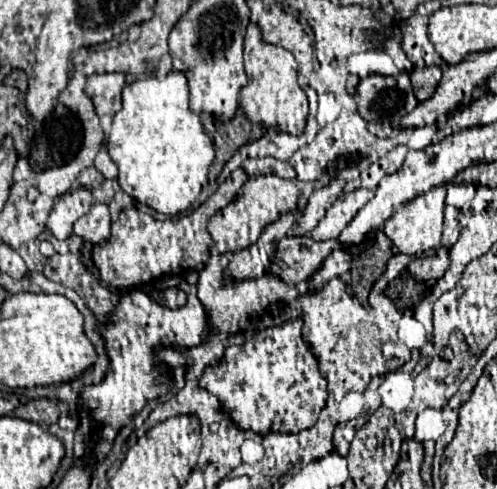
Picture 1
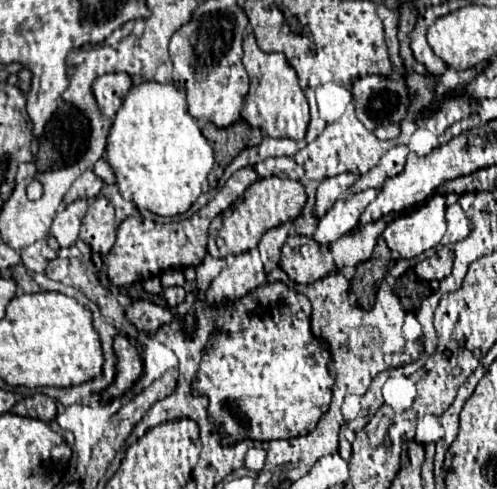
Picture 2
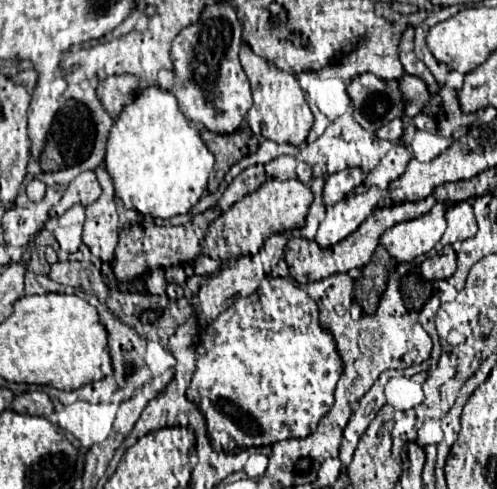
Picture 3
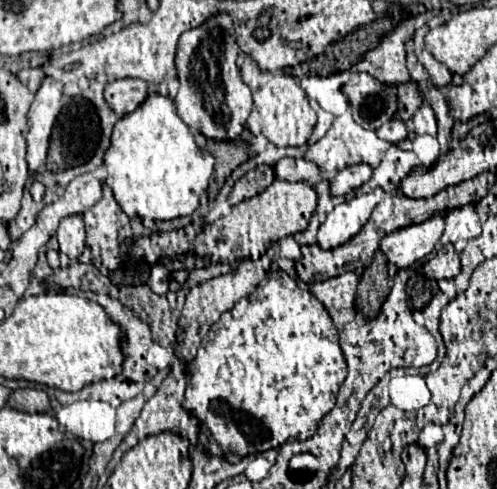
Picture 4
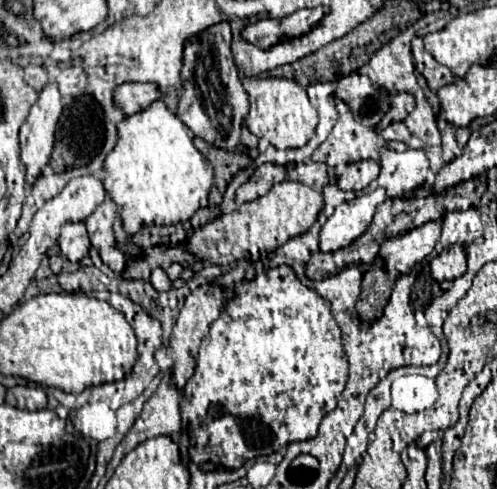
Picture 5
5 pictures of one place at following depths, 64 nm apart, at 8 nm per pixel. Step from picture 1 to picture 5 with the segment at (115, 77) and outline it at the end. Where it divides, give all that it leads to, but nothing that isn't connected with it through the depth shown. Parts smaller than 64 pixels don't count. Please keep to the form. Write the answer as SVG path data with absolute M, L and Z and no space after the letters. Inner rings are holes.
M128 82L116 88L114 92L114 100L116 104L128 114L136 114L142 112L144 108L148 108L148 104L162 100L164 92L156 86L156 84L136 84L136 82Z

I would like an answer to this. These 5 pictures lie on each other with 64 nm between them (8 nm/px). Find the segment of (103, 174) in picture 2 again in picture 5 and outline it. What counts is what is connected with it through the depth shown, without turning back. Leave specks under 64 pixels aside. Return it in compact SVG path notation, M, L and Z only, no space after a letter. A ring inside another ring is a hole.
M106 198L96 208L96 212L92 216L88 216L88 220L86 220L90 242L100 252L102 260L104 260L104 254L110 254L112 248L116 248L114 234L112 234L114 220L116 220L116 204L110 198Z

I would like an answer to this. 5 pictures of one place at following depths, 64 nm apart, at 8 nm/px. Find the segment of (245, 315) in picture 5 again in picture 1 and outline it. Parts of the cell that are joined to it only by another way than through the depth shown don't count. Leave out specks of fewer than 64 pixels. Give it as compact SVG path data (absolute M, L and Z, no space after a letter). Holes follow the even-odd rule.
M296 318L282 326L258 330L244 344L228 346L224 360L204 370L200 386L220 400L222 412L240 430L252 430L258 436L268 432L296 434L316 424L328 400L328 382L302 338L302 326L304 322Z

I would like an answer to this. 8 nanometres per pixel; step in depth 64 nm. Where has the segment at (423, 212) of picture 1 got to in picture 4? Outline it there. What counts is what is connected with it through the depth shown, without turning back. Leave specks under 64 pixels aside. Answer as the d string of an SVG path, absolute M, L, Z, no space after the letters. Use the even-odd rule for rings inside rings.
M436 214L426 222L406 226L402 230L384 236L380 242L380 250L386 254L390 264L402 270L412 266L426 254L430 254L442 236L442 230L444 230L444 218L442 214Z

